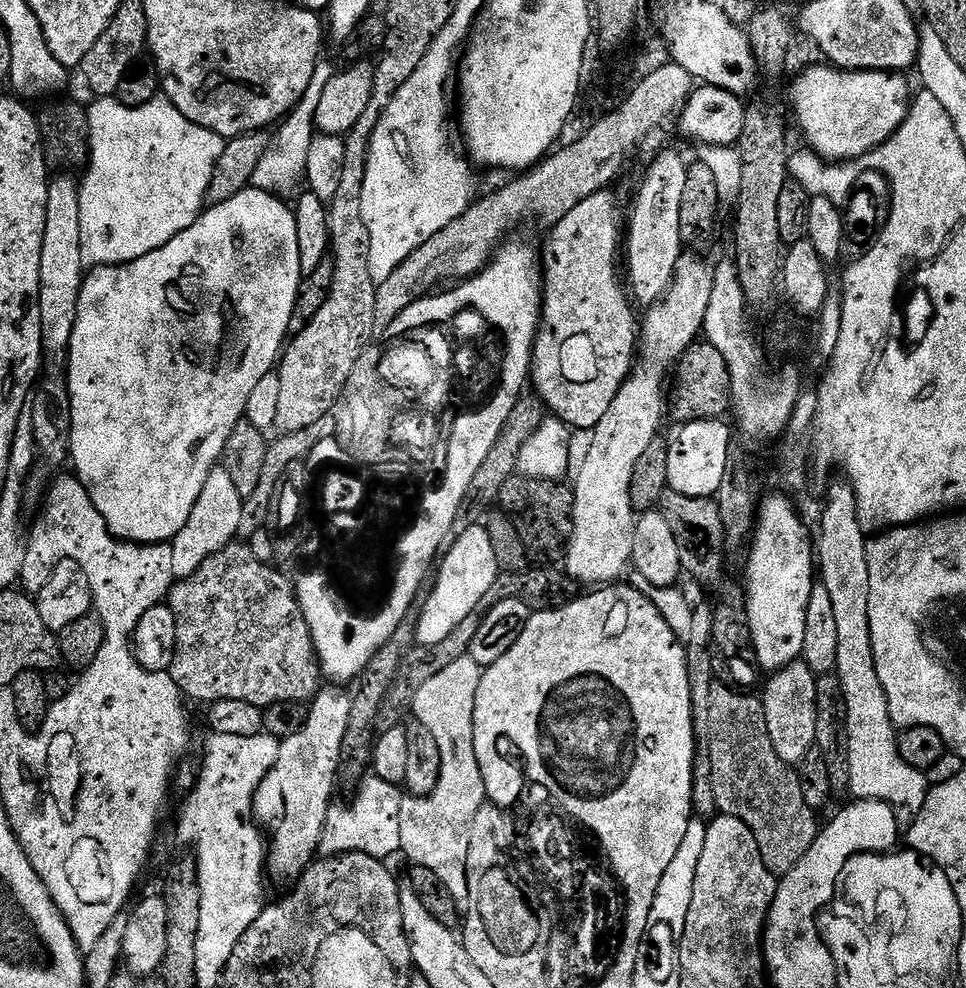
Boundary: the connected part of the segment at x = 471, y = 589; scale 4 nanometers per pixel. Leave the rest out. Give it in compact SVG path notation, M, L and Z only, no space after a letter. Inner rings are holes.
M469 535L462 536L451 545L452 549L449 547L443 553L438 564L438 571L435 573L436 585L433 586L432 593L429 594L428 601L425 602L424 609L420 612L420 621L415 621L414 624L417 645L431 646L445 641L454 628L462 622L462 618L469 617L486 590L493 585L498 573L497 569L488 568L487 564L482 562L484 558L493 557L492 547L488 544L481 546L472 539L473 537Z

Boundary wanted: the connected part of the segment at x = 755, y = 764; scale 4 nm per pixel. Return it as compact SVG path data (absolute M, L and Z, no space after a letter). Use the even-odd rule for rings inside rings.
M716 682L710 691L707 715L702 720L702 726L710 730L710 744L708 754L710 756L710 782L712 794L723 815L738 817L746 822L748 828L758 842L759 853L766 863L766 868L773 876L783 878L810 850L810 846L816 841L818 824L815 824L817 813L806 806L802 798L802 786L800 777L795 767L783 764L774 750L774 744L770 741L769 727L766 726L766 714L764 701L761 697L750 696L748 692L730 690Z

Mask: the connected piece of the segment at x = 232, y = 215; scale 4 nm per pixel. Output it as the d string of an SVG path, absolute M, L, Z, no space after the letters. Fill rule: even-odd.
M252 186L252 196L242 196L240 194L240 200L230 198L232 204L226 201L226 207L221 208L220 212L214 212L209 207L204 215L201 215L199 220L194 222L194 226L190 226L186 230L182 230L182 234L178 234L170 242L166 242L158 250L154 250L150 254L140 257L139 260L132 261L127 266L101 266L91 269L84 277L84 285L80 291L80 297L78 298L78 318L76 319L76 330L68 343L68 351L66 353L66 359L68 359L68 372L66 371L66 379L68 382L68 401L72 407L72 423L70 425L70 431L68 434L68 447L70 449L70 464L74 469L74 475L77 479L84 484L85 490L87 490L90 499L96 504L97 511L100 512L101 518L103 518L108 525L109 531L115 537L125 542L131 542L133 545L159 545L164 546L169 542L176 539L176 535L179 534L186 526L186 522L190 518L190 510L194 510L194 502L198 502L198 494L202 494L202 490L206 486L206 478L210 478L214 474L216 463L219 462L220 456L225 455L228 439L241 427L242 421L245 419L248 403L250 402L250 393L254 391L254 386L258 386L258 382L262 382L262 378L266 378L268 372L273 371L277 367L278 361L282 355L282 349L285 347L286 341L290 336L290 329L292 327L292 315L294 314L294 306L296 305L296 296L300 293L300 285L302 283L302 265L300 262L300 242L299 239L293 238L297 235L298 220L297 217L293 217L288 220L288 216L284 216L284 212L280 212L280 208L276 208L276 204L272 204L276 196L273 196L271 200L268 200L269 196L273 193L269 193L266 196L256 196L256 186ZM252 212L256 212L256 220L264 220L264 228L260 231L259 235L252 232L248 228L248 216L252 216Z

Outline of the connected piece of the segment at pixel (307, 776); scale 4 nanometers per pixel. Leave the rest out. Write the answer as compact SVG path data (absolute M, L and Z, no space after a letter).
M324 686L316 693L302 730L280 741L278 758L256 791L255 819L272 831L272 848L270 844L266 852L271 875L299 877L317 855L328 810L334 803L336 776L341 775L342 742L350 726L353 693L340 688Z

